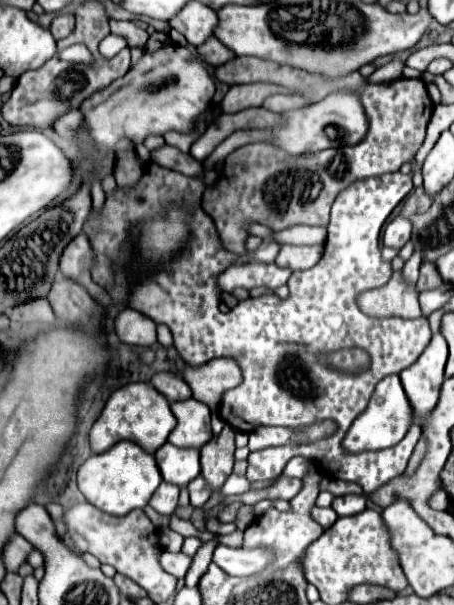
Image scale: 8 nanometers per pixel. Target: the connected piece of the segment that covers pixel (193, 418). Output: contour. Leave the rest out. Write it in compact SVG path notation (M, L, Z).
M191 397L179 403L171 403L171 411L177 417L177 427L169 435L169 443L177 447L199 449L213 437L209 423L211 411L205 403L199 403Z

